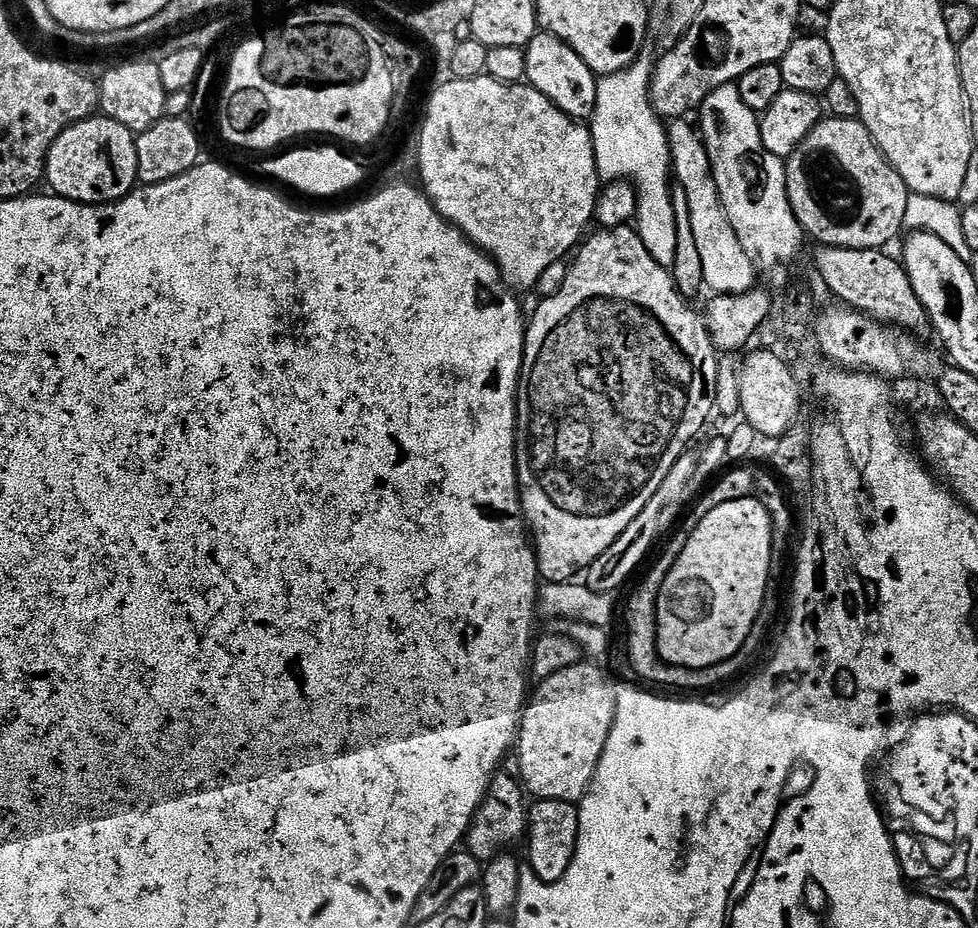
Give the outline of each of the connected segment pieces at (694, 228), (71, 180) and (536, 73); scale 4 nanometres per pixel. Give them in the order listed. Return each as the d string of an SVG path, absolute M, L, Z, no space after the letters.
M682 116L669 117L664 125L672 176L680 184L684 196L690 236L707 286L712 288L713 293L749 293L753 289L754 276L756 278L755 265L744 254L741 243L725 216L716 181L712 177L707 149L699 131L693 125L691 127Z
M93 114L87 120L78 120L73 124L67 125L61 131L60 135L52 141L46 153L46 180L48 176L48 184L53 193L58 196L64 196L68 200L76 200L79 204L106 204L114 200L121 200L123 196L128 195L138 184L138 169L136 167L136 136L125 124L119 124L118 121L112 120L103 114Z
M540 30L528 41L524 48L524 57L527 83L546 94L550 102L558 105L573 120L584 122L589 119L595 106L595 84L598 76L590 66L586 66L586 62L582 62L582 58L570 45L557 36Z

